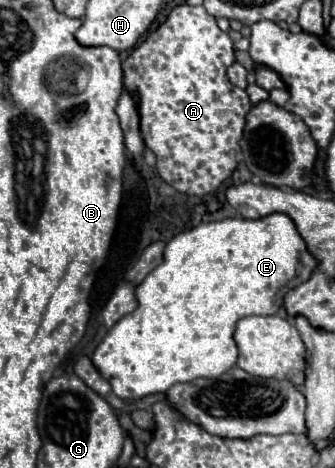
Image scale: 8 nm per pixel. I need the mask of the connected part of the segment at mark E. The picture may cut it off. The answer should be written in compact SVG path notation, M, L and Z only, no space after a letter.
M275 212L259 220L227 218L199 224L167 242L163 262L135 288L137 308L107 332L97 344L91 362L109 380L113 394L123 400L139 400L149 394L167 392L177 382L217 378L237 362L237 344L233 342L237 320L253 314L277 314L283 296L305 282L315 266L317 260L307 252L303 238L287 214Z

